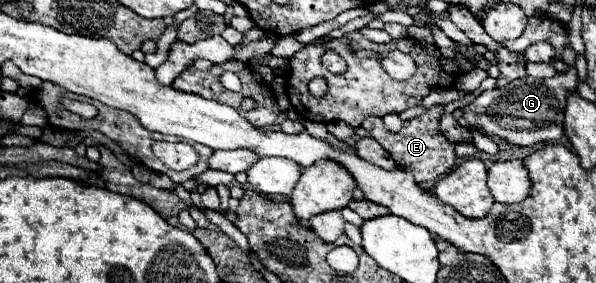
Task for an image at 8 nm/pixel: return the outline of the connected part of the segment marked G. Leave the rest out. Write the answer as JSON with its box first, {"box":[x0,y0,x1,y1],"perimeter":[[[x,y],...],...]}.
{"box":[462,66,578,148],"perimeter":[[[568,66],[566,72],[556,72],[556,76],[542,80],[524,76],[510,82],[506,88],[494,88],[482,92],[468,106],[464,106],[462,112],[470,126],[516,146],[530,148],[542,142],[556,142],[562,136],[566,94],[576,88],[576,80],[578,74],[574,66]]]}

